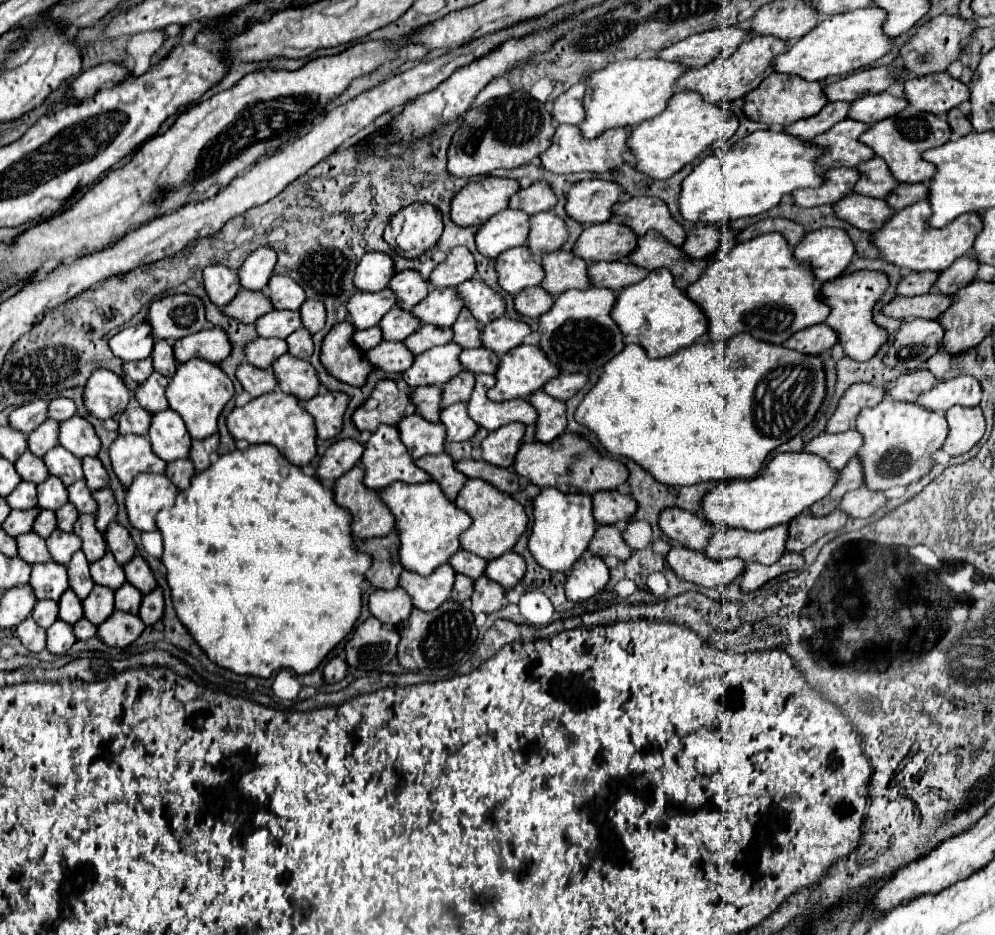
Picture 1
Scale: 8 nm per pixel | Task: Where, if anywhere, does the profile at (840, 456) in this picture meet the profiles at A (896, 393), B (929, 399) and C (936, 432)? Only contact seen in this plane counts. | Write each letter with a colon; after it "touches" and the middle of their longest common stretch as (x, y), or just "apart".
A: apart
B: apart
C: touches (861, 438)

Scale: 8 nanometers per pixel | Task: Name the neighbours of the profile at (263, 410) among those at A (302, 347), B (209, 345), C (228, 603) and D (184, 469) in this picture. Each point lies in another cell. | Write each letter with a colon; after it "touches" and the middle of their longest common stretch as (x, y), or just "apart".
A: apart
B: apart
C: touches (279, 451)
D: apart

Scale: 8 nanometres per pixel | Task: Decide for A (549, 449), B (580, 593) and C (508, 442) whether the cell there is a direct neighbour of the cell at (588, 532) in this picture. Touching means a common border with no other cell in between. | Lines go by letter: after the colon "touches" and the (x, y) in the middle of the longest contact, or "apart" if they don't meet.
A: touches (567, 491)
B: touches (575, 561)
C: apart

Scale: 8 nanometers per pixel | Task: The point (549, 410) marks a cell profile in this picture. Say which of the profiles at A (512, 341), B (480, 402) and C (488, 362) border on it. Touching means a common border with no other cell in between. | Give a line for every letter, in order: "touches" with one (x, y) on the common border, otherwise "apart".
A: apart
B: touches (534, 407)
C: apart

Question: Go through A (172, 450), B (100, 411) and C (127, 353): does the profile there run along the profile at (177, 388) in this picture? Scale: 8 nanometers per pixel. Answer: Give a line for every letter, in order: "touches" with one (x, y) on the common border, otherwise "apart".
A: touches (183, 420)
B: apart
C: apart

